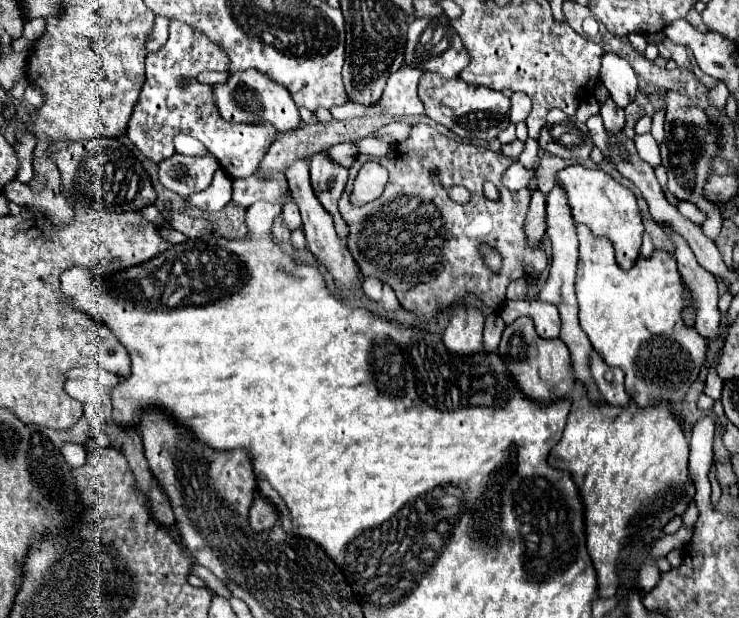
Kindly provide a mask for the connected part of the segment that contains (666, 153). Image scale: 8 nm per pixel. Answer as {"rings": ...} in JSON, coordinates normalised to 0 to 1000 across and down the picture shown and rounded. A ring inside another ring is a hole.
{"rings":[[[920,150],[899,154],[899,180],[901,180],[901,228],[896,231],[896,267],[904,277],[904,309],[915,322],[931,322],[945,332],[955,345],[955,358],[950,361],[950,374],[955,383],[969,390],[977,371],[977,351],[972,345],[972,332],[953,319],[953,296],[958,286],[958,261],[969,248],[969,212],[958,199],[953,180],[942,176],[942,170]]]}

